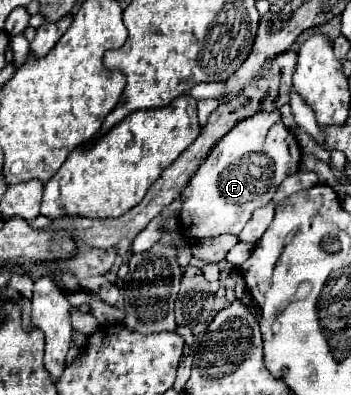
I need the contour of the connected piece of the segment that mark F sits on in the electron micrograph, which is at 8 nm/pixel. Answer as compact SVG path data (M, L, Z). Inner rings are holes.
M255 113L239 121L211 149L199 171L181 195L179 227L187 239L207 239L223 233L239 235L251 213L267 205L281 181L299 171L301 149L295 135L283 125L281 113Z

